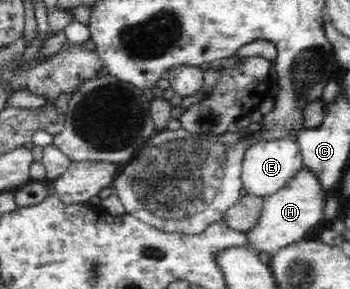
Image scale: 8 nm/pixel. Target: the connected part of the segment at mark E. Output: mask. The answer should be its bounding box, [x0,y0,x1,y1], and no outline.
[243,139,302,198]

